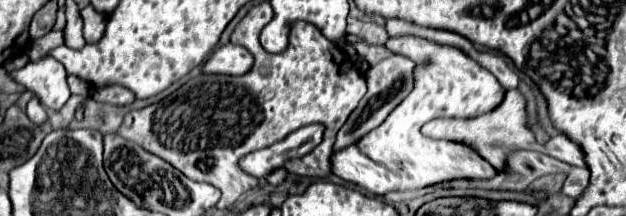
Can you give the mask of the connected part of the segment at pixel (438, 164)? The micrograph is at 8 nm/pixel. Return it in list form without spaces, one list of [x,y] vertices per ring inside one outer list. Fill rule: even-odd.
[[[390,37],[386,45],[395,54],[406,57],[410,55],[410,59],[414,59],[414,63],[416,63],[414,89],[388,115],[388,119],[382,123],[382,127],[376,127],[374,131],[370,131],[370,135],[366,135],[366,139],[362,139],[362,143],[356,143],[354,147],[348,147],[346,151],[334,153],[334,157],[332,157],[334,175],[338,175],[344,181],[364,187],[374,195],[386,195],[388,191],[418,189],[418,187],[426,187],[426,185],[434,185],[434,183],[458,179],[458,177],[466,177],[466,179],[492,177],[496,173],[496,169],[490,163],[486,163],[474,149],[470,149],[468,145],[452,143],[452,141],[432,141],[420,133],[420,127],[426,121],[432,121],[436,117],[478,117],[478,115],[484,115],[484,113],[492,111],[494,107],[498,107],[498,103],[504,99],[504,89],[494,79],[494,75],[490,71],[486,71],[484,67],[480,67],[478,63],[474,63],[468,55],[464,55],[456,47],[442,47],[442,45],[436,45],[436,43],[430,43],[424,39],[414,39],[414,37],[406,37],[406,39]]]

